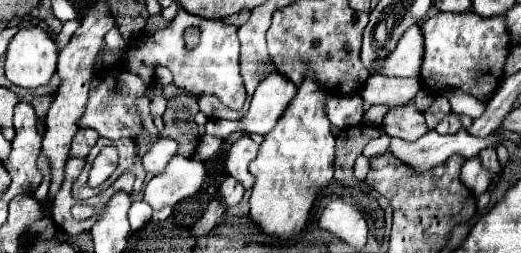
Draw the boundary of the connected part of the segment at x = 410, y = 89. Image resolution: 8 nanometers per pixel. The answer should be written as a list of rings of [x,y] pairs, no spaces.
[[[373,74],[365,82],[361,96],[365,104],[387,104],[387,106],[403,106],[407,104],[421,84],[415,78],[389,78],[389,76],[379,76]]]

